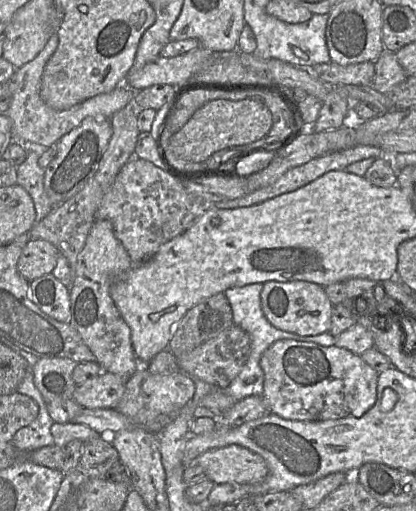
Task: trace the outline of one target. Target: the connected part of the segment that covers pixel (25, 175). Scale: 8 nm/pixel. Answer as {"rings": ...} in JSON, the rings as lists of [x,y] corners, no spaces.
{"rings":[[[38,145],[26,146],[27,157],[16,167],[16,184],[29,193],[34,203],[36,220],[41,221],[52,211],[52,204],[44,188],[45,169],[38,163],[42,151],[47,148]]]}

